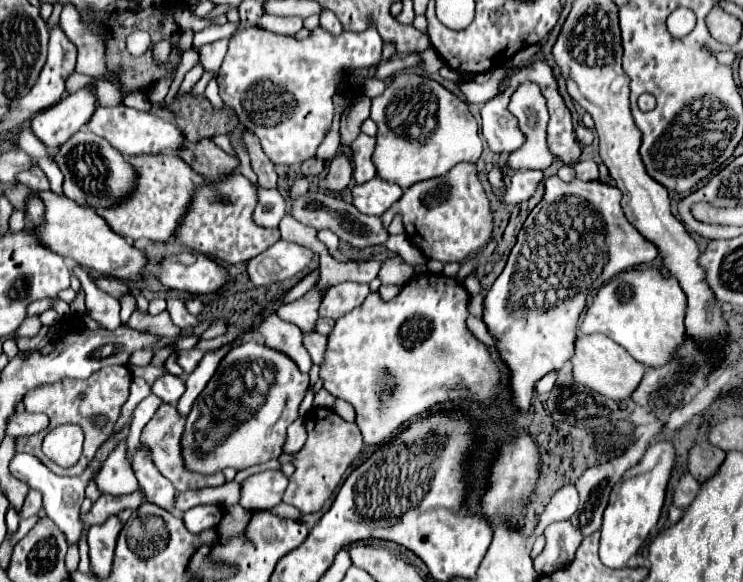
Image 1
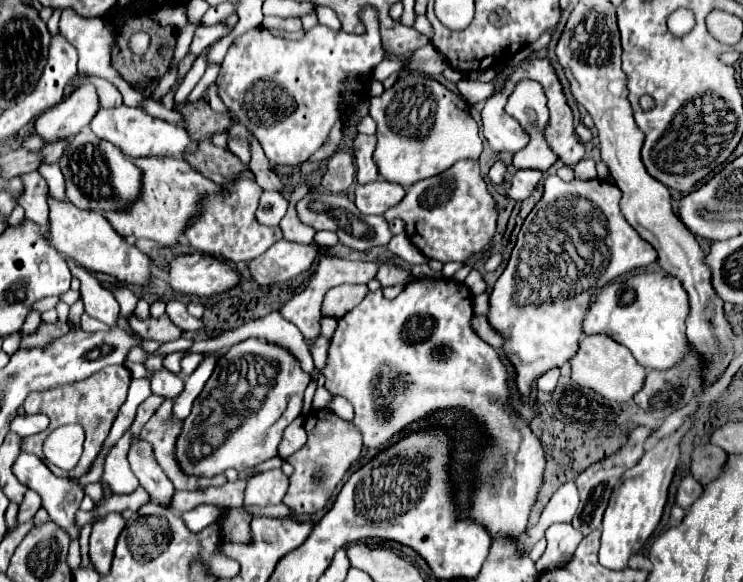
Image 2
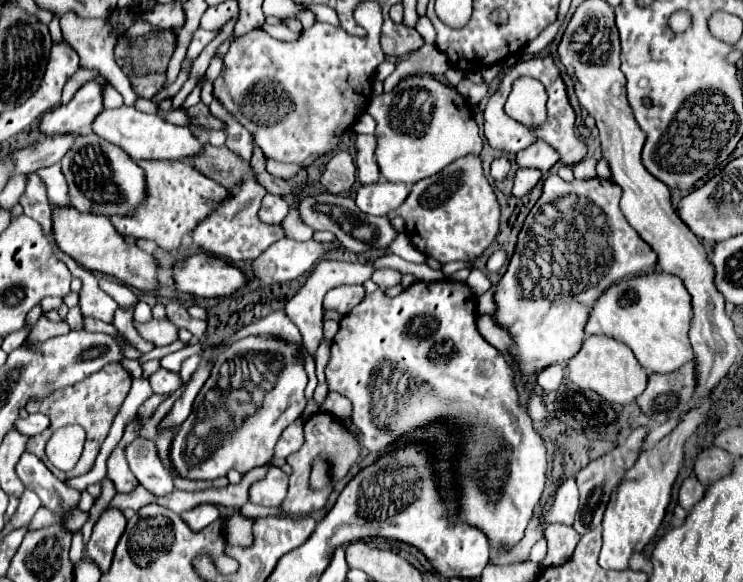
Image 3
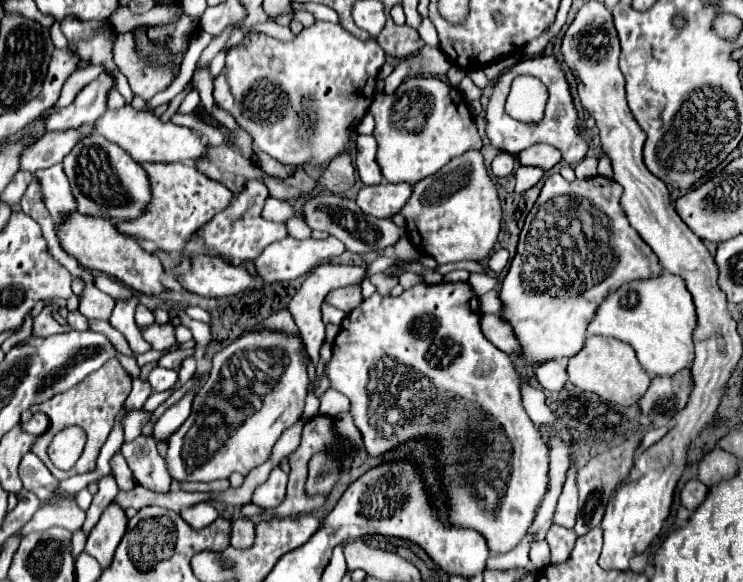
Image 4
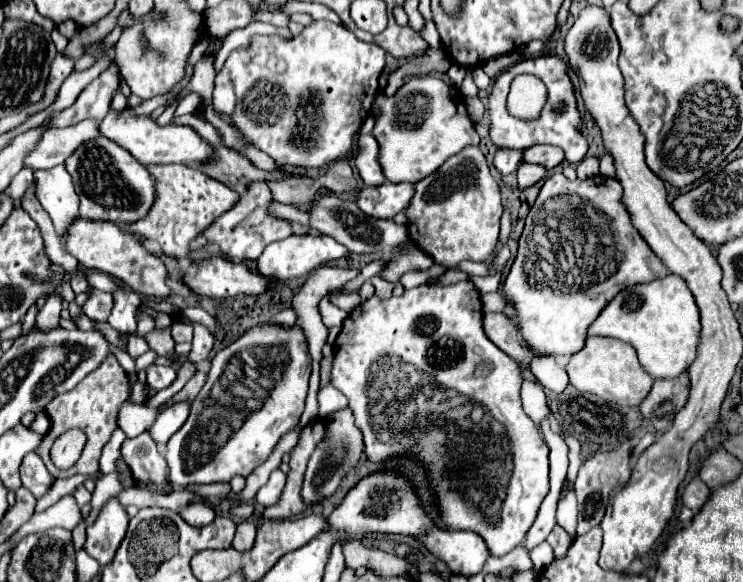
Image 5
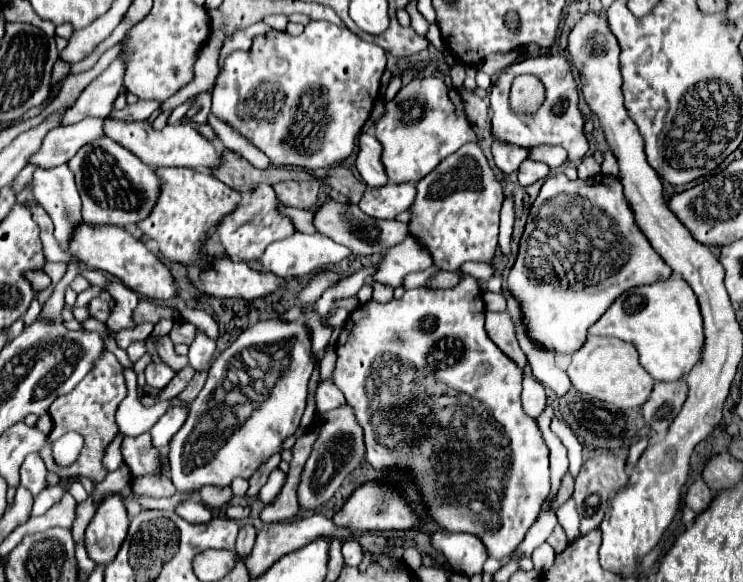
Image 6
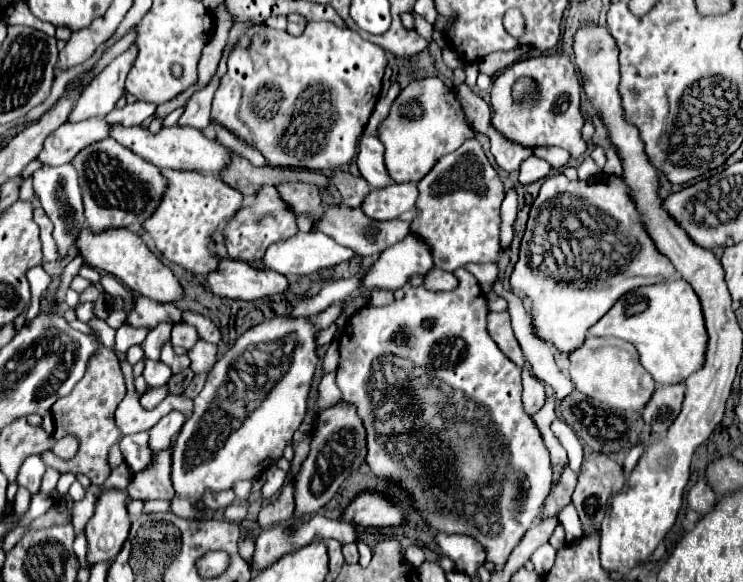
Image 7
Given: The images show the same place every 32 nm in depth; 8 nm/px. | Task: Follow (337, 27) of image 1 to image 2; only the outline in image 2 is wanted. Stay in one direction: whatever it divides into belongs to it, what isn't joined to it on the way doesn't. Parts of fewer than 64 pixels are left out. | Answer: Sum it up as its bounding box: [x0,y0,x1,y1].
[316,6,340,30]

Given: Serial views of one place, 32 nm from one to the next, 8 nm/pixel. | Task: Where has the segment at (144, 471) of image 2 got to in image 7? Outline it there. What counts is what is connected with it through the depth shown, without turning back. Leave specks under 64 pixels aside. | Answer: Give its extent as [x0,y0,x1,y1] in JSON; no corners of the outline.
[120,432,152,472]

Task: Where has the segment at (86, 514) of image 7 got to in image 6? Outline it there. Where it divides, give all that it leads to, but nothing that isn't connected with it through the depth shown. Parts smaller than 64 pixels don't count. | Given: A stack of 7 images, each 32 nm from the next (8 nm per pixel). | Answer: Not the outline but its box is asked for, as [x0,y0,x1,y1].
[72,492,96,542]

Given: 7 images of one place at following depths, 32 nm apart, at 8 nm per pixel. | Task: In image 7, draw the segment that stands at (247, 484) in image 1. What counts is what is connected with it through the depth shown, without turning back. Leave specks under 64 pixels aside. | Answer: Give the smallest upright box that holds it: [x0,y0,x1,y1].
[262,466,286,498]

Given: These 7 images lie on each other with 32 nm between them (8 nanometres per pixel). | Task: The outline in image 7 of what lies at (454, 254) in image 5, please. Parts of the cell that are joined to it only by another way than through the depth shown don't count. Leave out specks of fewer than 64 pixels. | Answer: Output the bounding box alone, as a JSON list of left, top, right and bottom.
[412,138,504,272]

